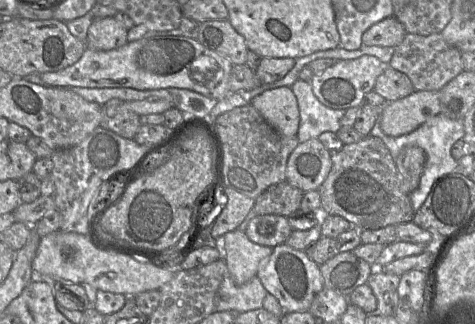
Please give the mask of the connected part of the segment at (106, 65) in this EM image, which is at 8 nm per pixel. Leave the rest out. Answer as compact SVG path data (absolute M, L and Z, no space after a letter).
M180 29L158 33L129 41L120 48L102 51L86 48L73 65L57 72L40 74L46 86L116 88L154 90L163 88L189 89L217 100L232 94L229 79L234 65L217 52L205 47L195 38L181 35Z

